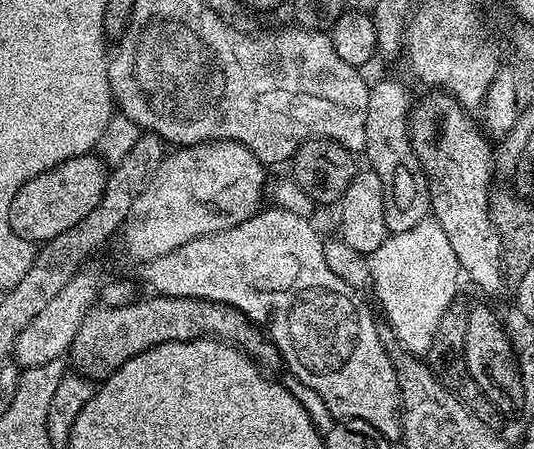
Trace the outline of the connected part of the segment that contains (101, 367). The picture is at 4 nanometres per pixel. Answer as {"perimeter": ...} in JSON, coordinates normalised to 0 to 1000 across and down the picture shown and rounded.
{"perimeter":[[[322,657],[283,664],[290,666],[268,661],[232,684],[191,679],[172,684],[163,695],[159,715],[152,715],[144,751],[137,751],[133,762],[129,808],[133,800],[135,813],[140,815],[135,820],[172,849],[191,849],[219,822],[227,822],[234,804],[294,768],[345,764],[356,755],[406,755],[414,764],[427,764],[431,773],[446,773],[500,831],[515,831],[507,826],[519,824],[528,808],[534,808],[532,793],[524,791],[515,766],[451,688],[419,675],[401,675],[390,666],[356,666]]]}

